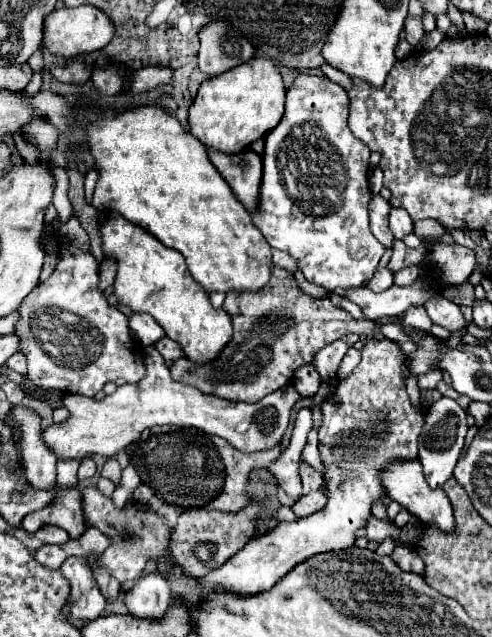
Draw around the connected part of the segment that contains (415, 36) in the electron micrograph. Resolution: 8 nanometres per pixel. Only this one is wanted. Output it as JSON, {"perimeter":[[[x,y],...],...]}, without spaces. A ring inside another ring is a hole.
{"perimeter":[[[407,16],[405,22],[407,22],[407,26],[405,26],[407,40],[409,40],[409,44],[417,46],[421,42],[421,38],[423,38],[423,30],[421,30],[421,26],[415,26],[415,22],[421,22],[421,20],[419,18],[413,18],[413,16]]]}

